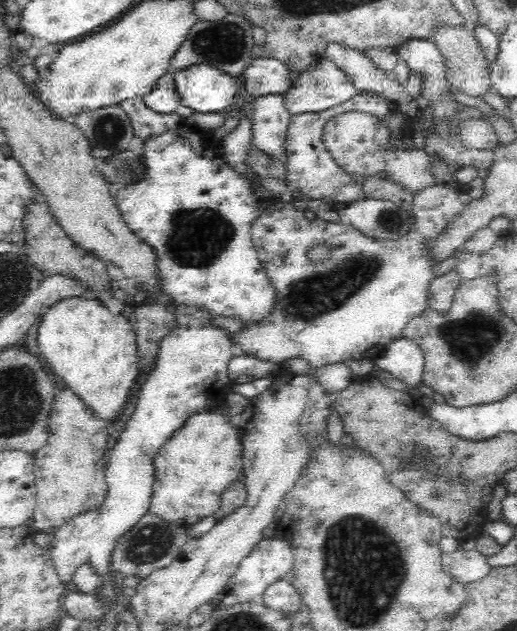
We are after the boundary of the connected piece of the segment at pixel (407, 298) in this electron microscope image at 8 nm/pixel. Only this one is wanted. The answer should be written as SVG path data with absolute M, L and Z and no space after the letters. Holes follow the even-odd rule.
M436 184L416 191L413 198L413 216L416 223L405 236L397 240L380 240L363 234L361 230L342 222L330 222L320 218L308 220L302 210L284 202L262 210L251 226L251 242L265 268L266 280L274 289L272 310L268 316L256 322L248 322L229 338L231 345L238 346L242 354L262 362L285 365L288 360L306 360L311 367L334 364L347 360L374 360L385 346L394 339L402 338L403 328L420 312L428 309L427 288L434 278L433 262L425 259L426 242L432 240L442 227L472 198L459 194L455 188ZM317 247L324 247L327 257L312 261L308 253Z

